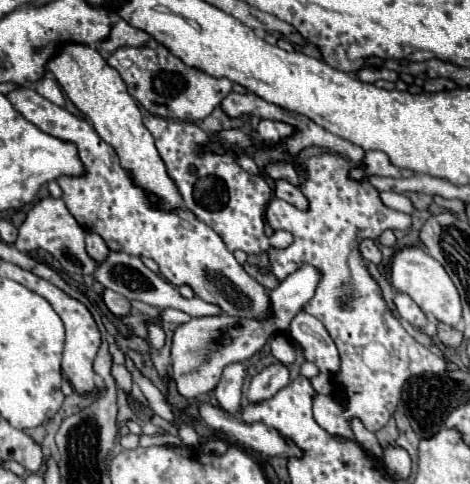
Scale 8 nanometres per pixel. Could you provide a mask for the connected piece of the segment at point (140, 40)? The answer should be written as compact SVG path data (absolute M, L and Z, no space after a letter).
M115 16L113 30L111 30L109 38L101 44L101 48L105 52L113 52L119 46L157 46L157 42L145 30L139 30L139 28L127 24L123 18Z

